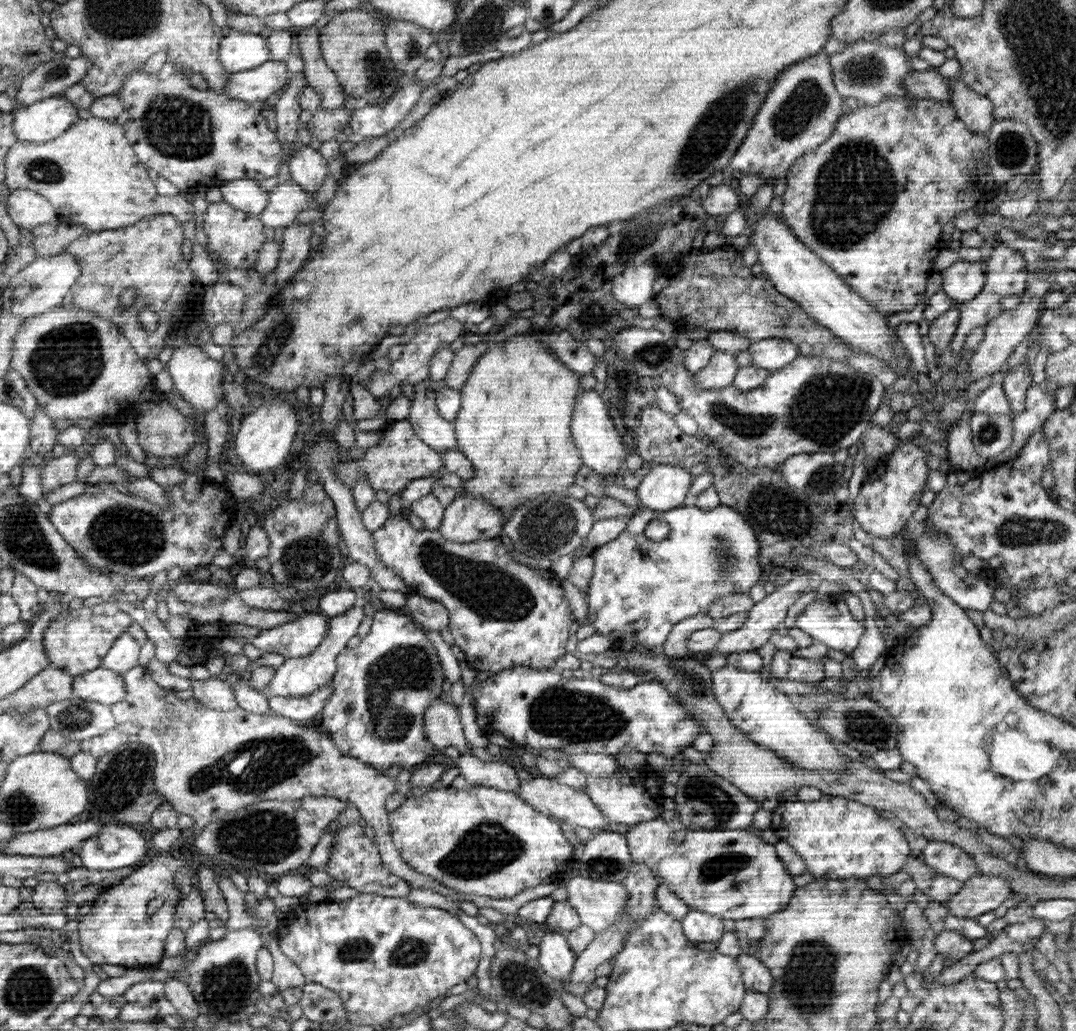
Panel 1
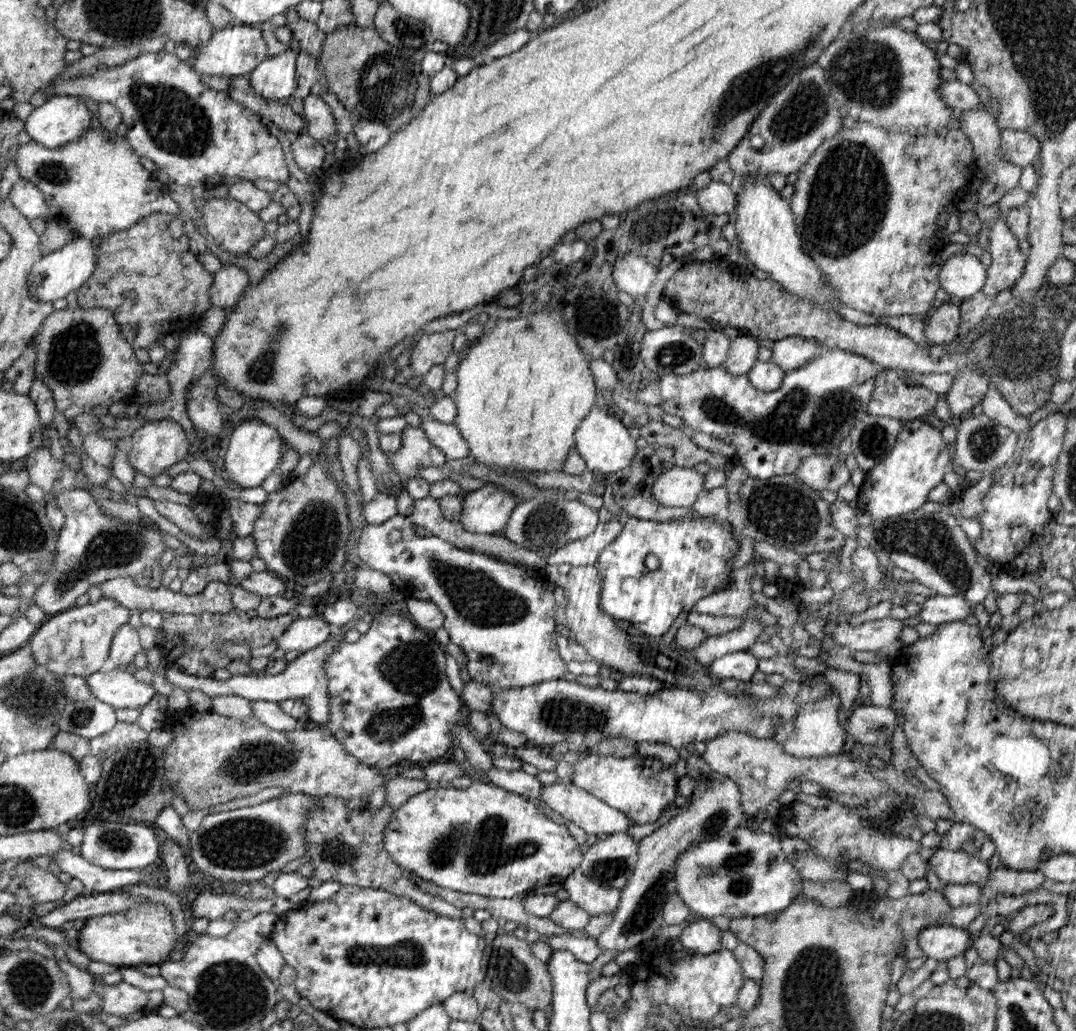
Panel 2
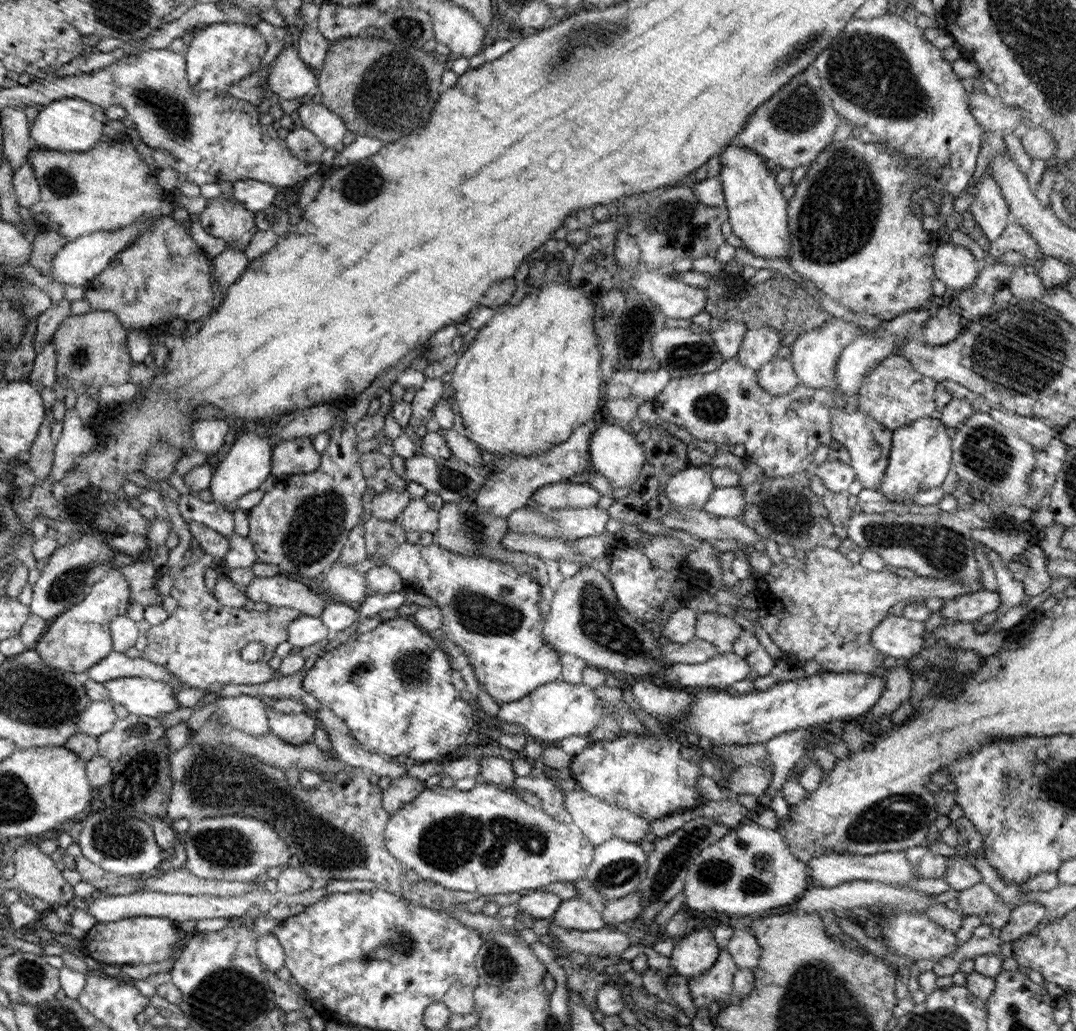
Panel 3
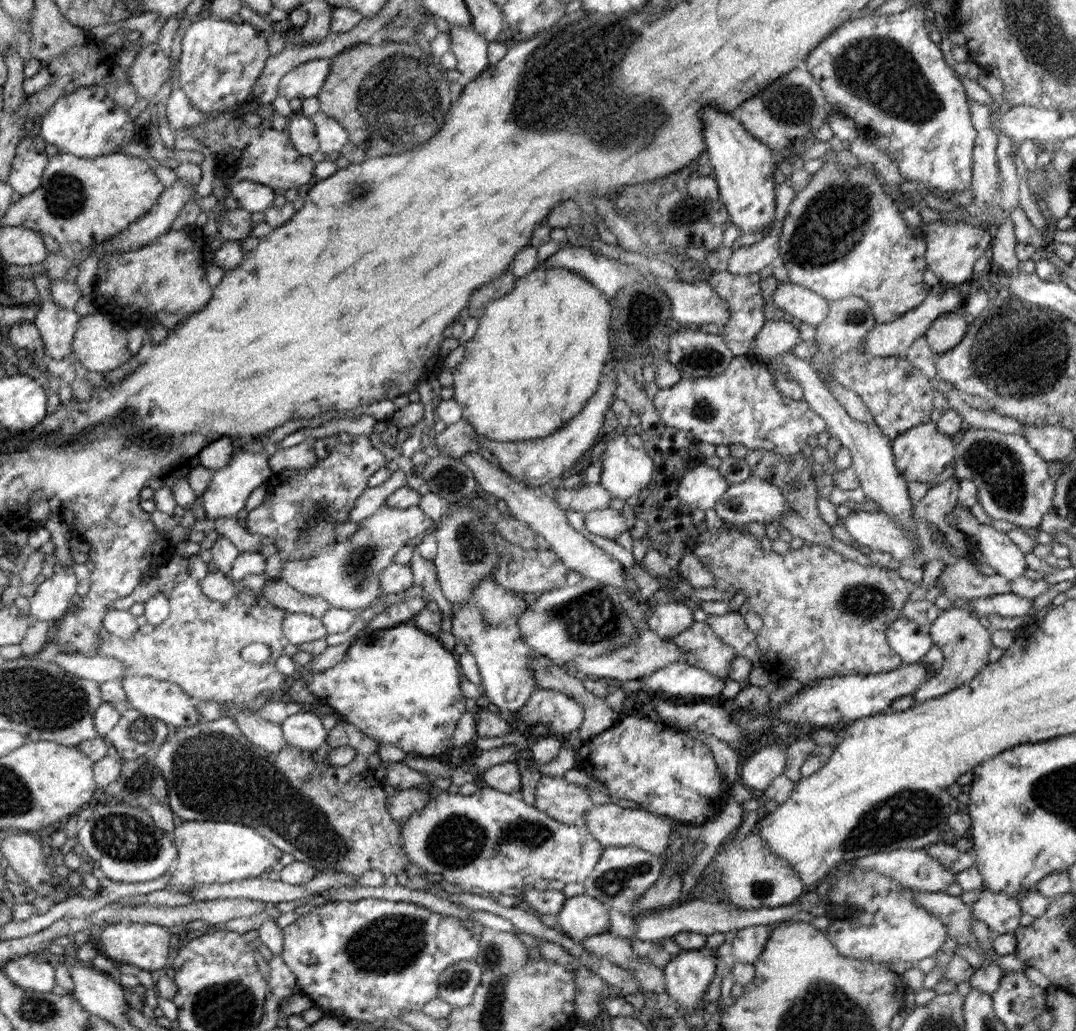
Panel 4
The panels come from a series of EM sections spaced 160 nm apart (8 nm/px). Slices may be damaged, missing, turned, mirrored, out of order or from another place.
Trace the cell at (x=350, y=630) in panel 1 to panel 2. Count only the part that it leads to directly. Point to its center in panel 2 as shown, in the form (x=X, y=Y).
(x=305, y=679)

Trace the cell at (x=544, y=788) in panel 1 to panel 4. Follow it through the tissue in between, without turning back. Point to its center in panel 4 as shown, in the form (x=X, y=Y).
(x=614, y=826)

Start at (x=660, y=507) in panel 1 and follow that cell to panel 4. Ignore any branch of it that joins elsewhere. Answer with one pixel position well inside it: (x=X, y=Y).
(x=703, y=487)

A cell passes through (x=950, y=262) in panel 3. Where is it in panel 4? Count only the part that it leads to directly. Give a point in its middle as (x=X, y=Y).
(x=952, y=250)

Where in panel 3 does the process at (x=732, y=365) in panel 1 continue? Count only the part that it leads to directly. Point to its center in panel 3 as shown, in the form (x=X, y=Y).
(x=759, y=347)

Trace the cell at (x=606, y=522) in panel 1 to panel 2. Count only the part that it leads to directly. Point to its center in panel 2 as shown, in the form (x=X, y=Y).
(x=584, y=552)

